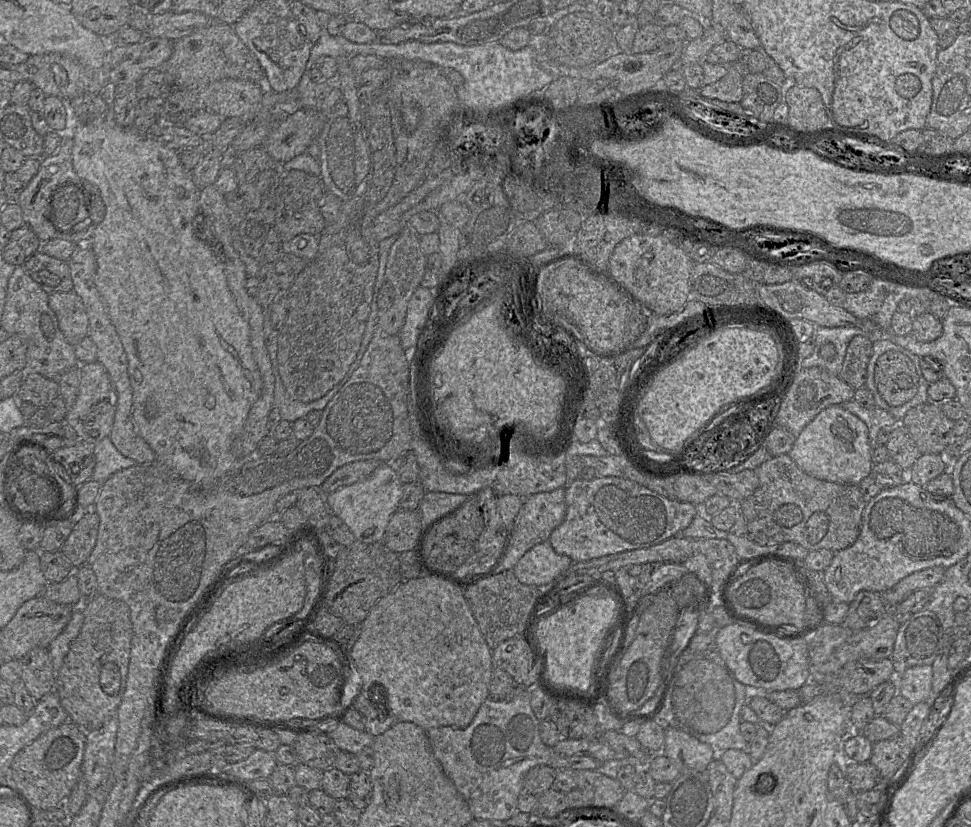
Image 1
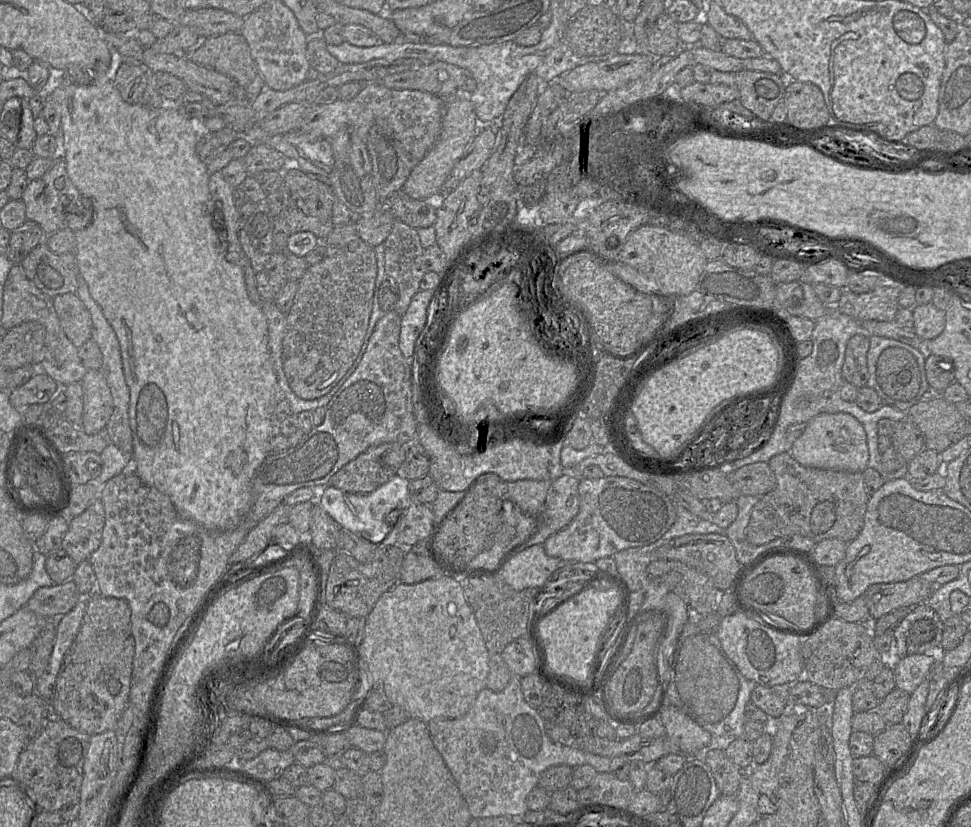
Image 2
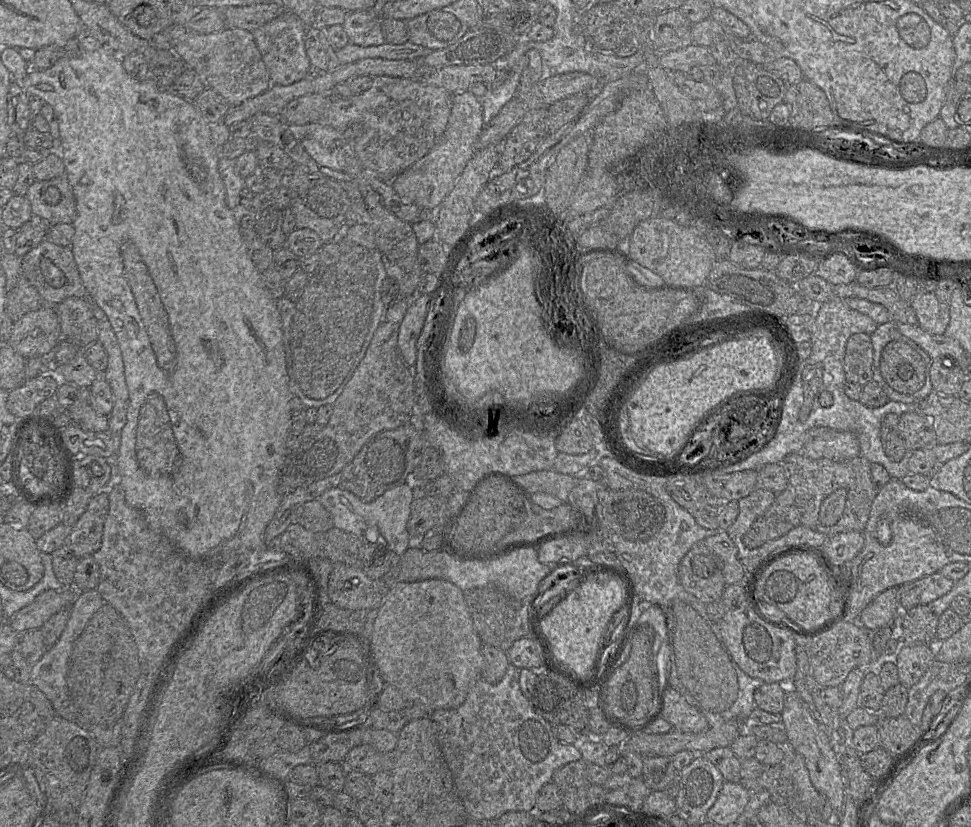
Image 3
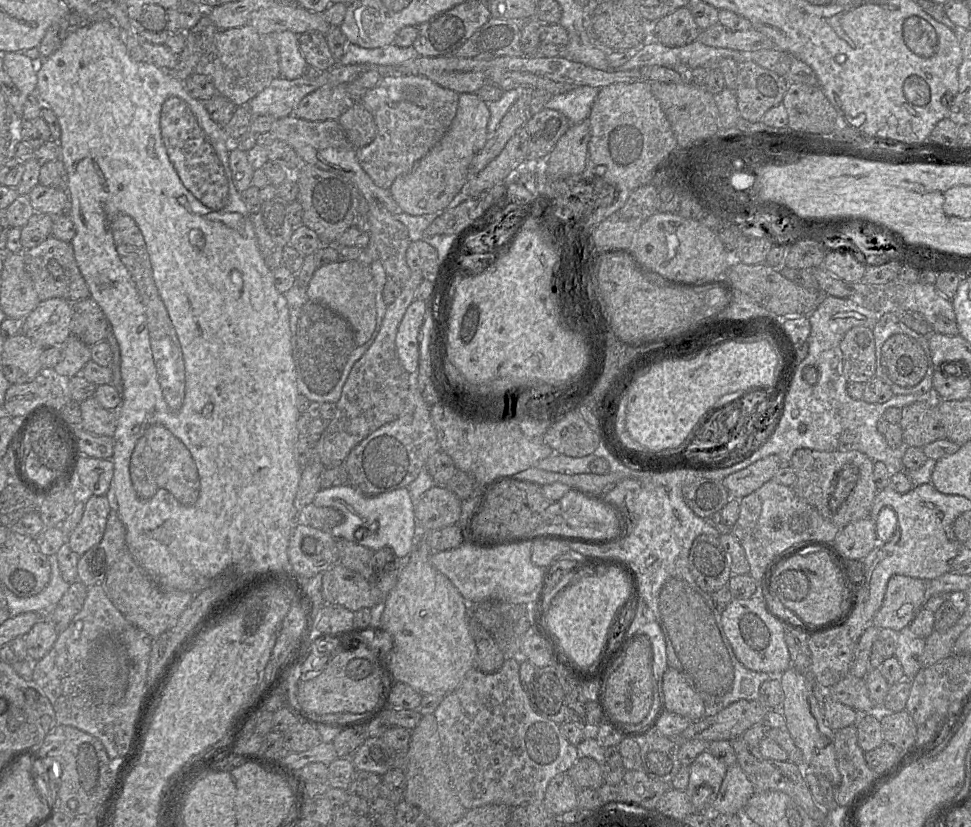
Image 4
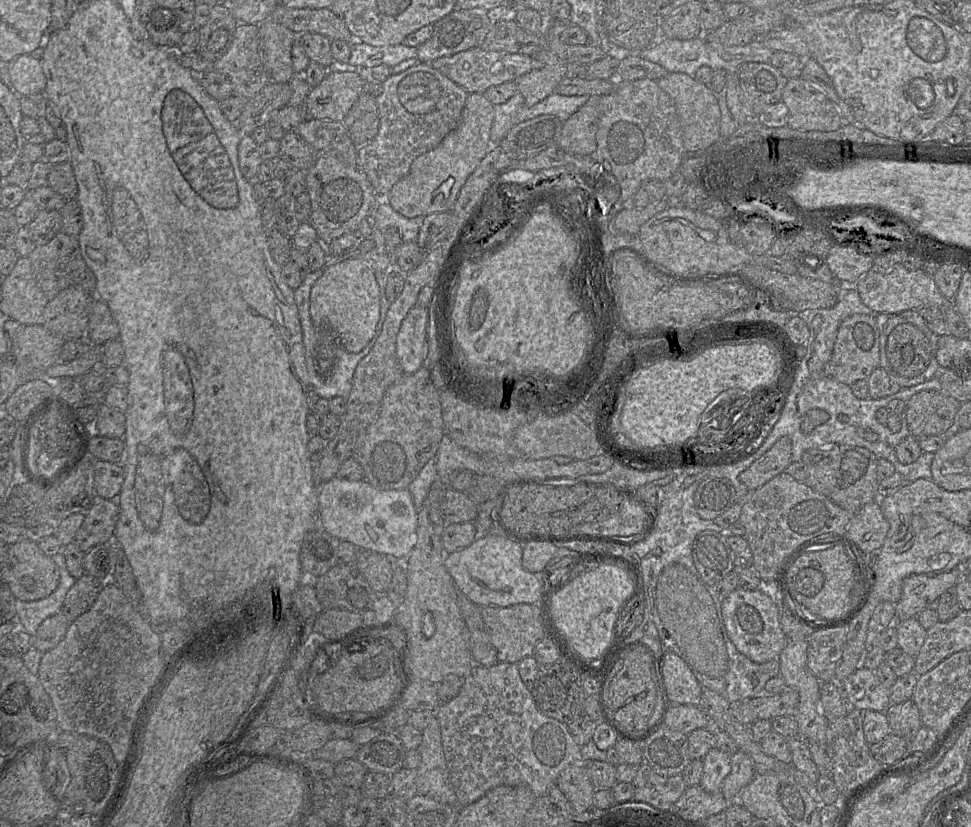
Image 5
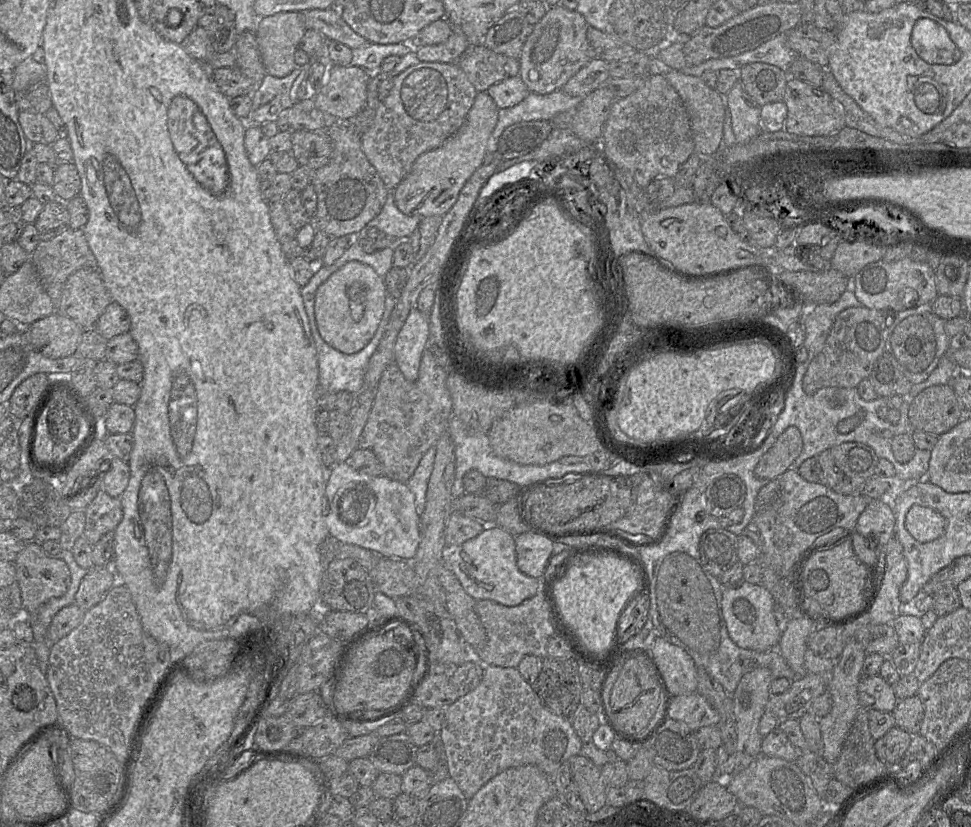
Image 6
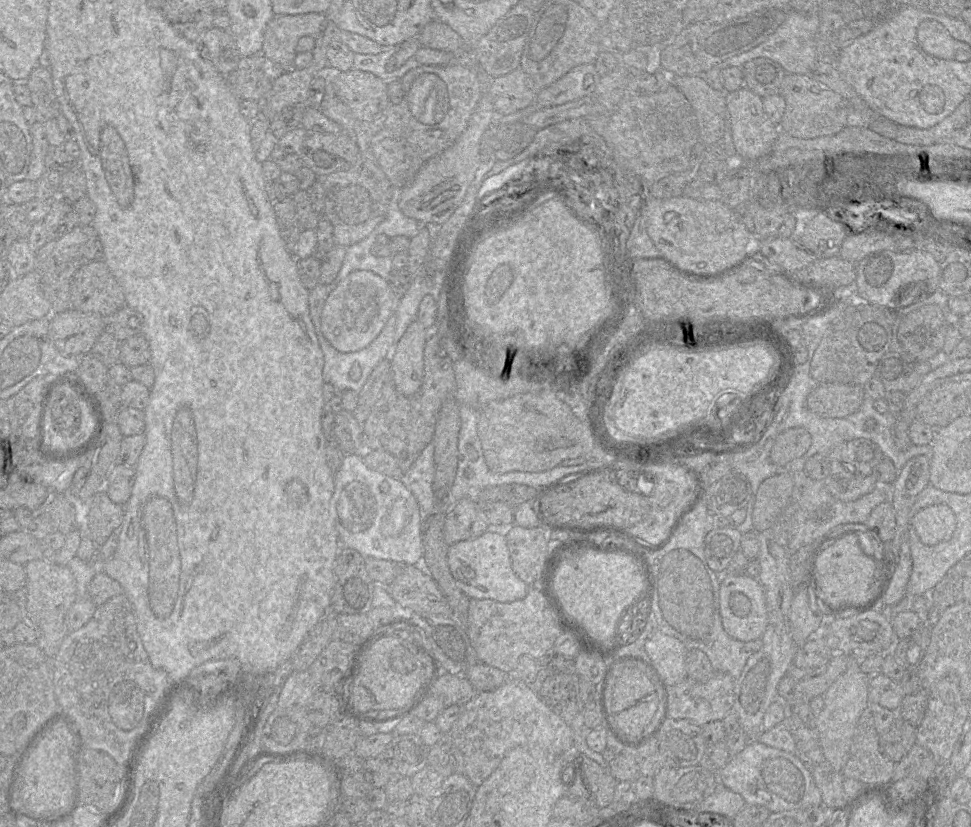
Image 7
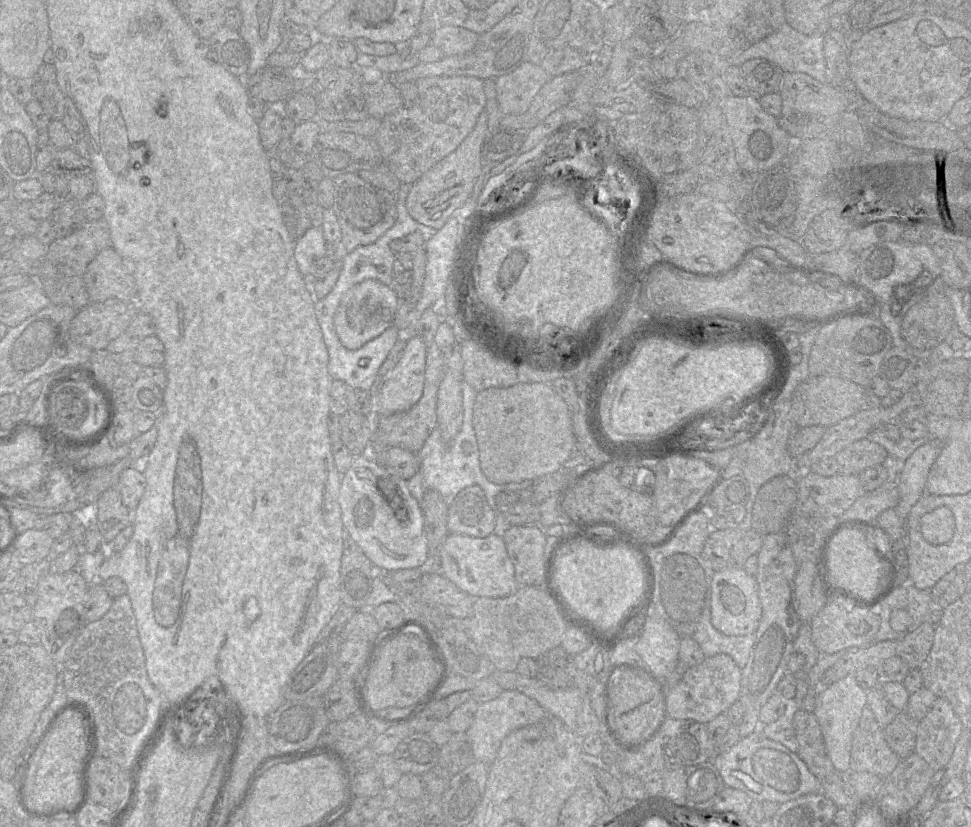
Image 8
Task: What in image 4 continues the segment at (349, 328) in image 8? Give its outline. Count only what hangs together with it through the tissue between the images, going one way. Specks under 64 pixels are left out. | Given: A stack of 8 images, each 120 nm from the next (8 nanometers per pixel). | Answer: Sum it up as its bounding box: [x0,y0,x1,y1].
[307,261,376,347]

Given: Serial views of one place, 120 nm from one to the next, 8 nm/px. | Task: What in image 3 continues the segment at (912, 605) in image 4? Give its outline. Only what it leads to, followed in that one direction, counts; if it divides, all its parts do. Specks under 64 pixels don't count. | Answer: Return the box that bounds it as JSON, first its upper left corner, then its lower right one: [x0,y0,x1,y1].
[857,587,901,632]

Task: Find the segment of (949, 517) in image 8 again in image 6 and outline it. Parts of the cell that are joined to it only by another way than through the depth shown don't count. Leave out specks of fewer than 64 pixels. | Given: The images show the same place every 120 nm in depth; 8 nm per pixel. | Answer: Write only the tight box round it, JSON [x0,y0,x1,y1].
[905,505,946,543]

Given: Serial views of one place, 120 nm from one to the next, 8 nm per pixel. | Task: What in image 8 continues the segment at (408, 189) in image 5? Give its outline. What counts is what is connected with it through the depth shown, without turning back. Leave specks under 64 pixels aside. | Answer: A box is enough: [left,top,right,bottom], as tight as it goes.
[406,109,488,229]

